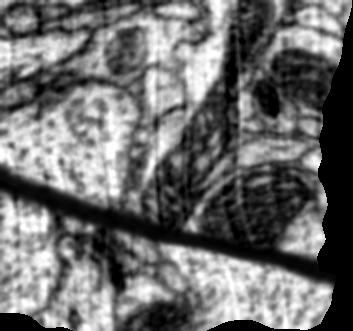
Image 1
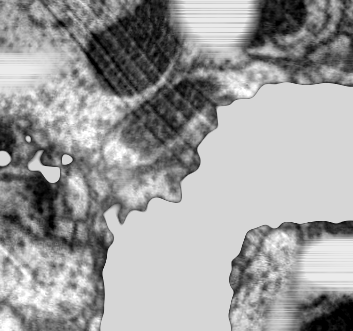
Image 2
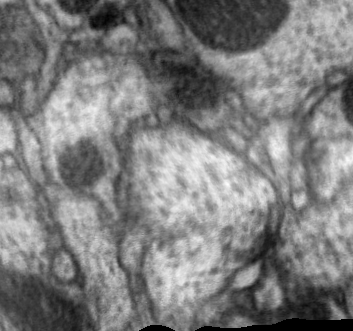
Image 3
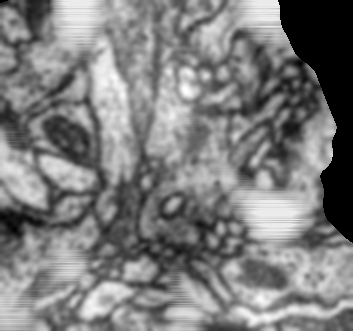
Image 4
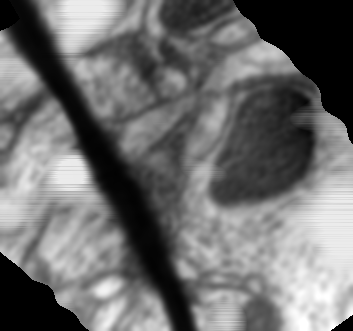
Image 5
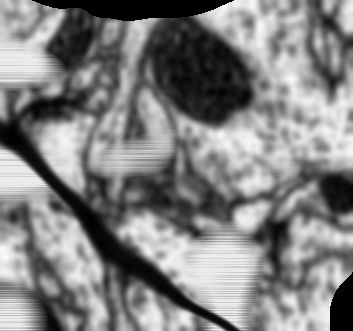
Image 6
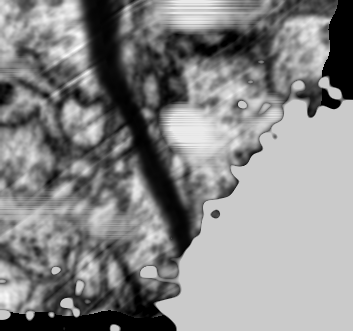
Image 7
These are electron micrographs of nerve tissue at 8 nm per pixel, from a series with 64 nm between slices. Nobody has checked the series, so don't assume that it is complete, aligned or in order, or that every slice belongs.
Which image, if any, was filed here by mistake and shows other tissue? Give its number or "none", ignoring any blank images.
4

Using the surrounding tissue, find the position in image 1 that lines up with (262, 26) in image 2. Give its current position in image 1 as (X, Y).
(276, 84)

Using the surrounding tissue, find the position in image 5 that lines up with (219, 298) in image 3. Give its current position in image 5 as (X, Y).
(80, 292)

